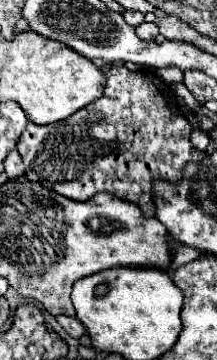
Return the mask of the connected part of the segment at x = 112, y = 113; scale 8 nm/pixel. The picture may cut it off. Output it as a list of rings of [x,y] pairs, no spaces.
[[[105,64],[101,72],[107,84],[99,100],[61,124],[27,124],[17,142],[27,168],[25,176],[71,200],[85,202],[97,192],[109,192],[121,200],[135,202],[145,216],[155,216],[151,200],[153,182],[169,180],[177,184],[181,182],[183,166],[201,158],[201,152],[189,140],[191,124],[179,110],[171,86],[155,72],[131,72],[121,64]]]

